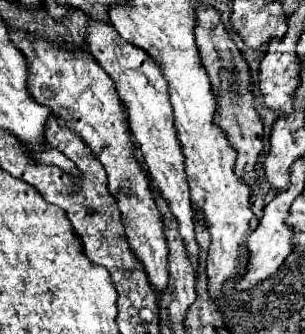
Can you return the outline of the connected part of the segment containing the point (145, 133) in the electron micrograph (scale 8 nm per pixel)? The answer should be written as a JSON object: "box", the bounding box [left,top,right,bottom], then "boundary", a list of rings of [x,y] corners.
{"box":[86,21,198,269],"boundary":[[[90,21],[88,25],[88,45],[86,49],[92,53],[92,57],[102,65],[102,69],[110,75],[118,89],[118,97],[122,97],[122,103],[126,107],[130,131],[136,139],[138,149],[144,155],[144,163],[148,167],[148,173],[154,179],[154,185],[160,189],[162,197],[166,197],[170,211],[178,219],[178,231],[184,237],[186,249],[190,253],[194,269],[198,269],[198,243],[194,241],[194,221],[192,221],[192,201],[190,201],[190,189],[186,185],[186,175],[182,169],[182,151],[174,133],[174,113],[170,109],[170,97],[166,89],[166,81],[162,77],[162,69],[158,69],[156,61],[146,57],[142,49],[122,41],[118,37],[118,31],[114,25]]]}

